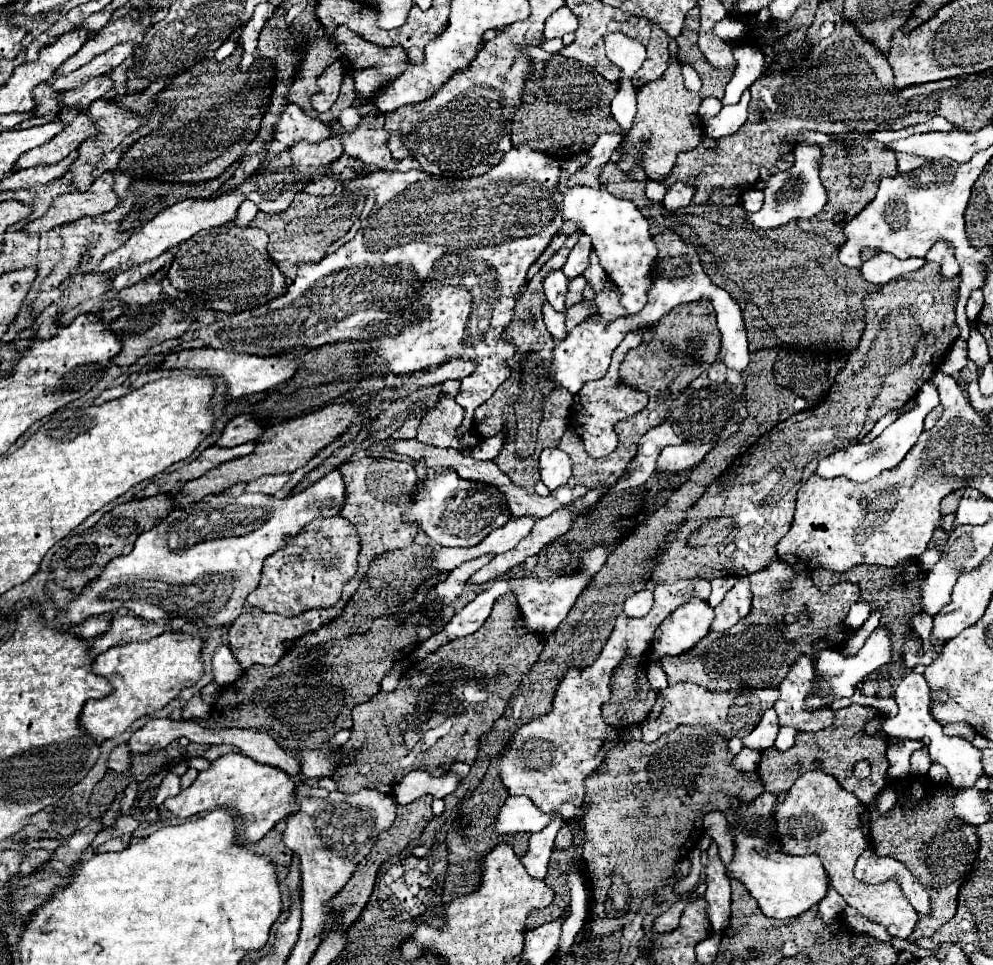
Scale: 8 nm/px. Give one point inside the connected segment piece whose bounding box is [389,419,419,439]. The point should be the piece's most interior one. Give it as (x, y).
(408, 430)

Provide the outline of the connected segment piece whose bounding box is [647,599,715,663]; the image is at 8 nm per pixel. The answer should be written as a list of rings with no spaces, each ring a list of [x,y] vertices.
[[[691,599],[681,605],[655,631],[653,651],[647,653],[649,663],[653,663],[657,655],[683,655],[693,649],[711,631],[713,619],[713,609],[701,599]]]

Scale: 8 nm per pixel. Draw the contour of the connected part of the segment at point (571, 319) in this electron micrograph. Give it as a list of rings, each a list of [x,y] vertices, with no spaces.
[[[581,301],[581,303],[573,305],[573,307],[569,307],[565,315],[567,315],[567,321],[565,321],[567,331],[571,331],[575,325],[579,325],[583,319],[589,317],[589,307],[585,305],[585,301]]]

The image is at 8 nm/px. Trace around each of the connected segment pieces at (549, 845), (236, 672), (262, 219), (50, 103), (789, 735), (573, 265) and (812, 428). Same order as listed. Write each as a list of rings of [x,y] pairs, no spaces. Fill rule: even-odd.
[[[557,817],[545,829],[531,835],[529,849],[521,857],[521,863],[523,863],[523,867],[527,869],[527,873],[531,877],[545,879],[547,863],[549,863],[549,857],[551,857],[551,851],[553,851],[553,841],[555,841],[555,837],[557,837],[563,823],[565,821],[561,821],[561,817]]]
[[[219,647],[213,655],[213,675],[215,675],[215,683],[219,685],[231,685],[233,681],[237,681],[237,677],[243,675],[243,671],[239,669],[239,663],[235,661],[231,649]]]
[[[301,191],[301,193],[297,193],[295,201],[291,203],[291,207],[285,213],[267,215],[267,213],[259,211],[249,225],[259,227],[269,235],[267,251],[269,251],[271,259],[277,263],[281,273],[285,273],[285,277],[293,279],[297,265],[321,261],[321,257],[327,253],[327,247],[331,243],[335,243],[337,239],[341,239],[351,229],[349,221],[345,221],[345,217],[349,217],[349,213],[345,213],[345,209],[341,209],[341,205],[345,205],[345,193],[315,197],[315,195]]]
[[[41,83],[35,91],[35,99],[37,99],[37,107],[33,109],[35,117],[29,121],[23,121],[21,125],[17,125],[17,129],[25,129],[25,127],[35,127],[35,125],[45,125],[57,119],[59,111],[63,109],[61,105],[61,93],[55,91],[51,87],[51,83]]]
[[[781,727],[781,729],[779,729],[779,735],[777,735],[777,741],[775,741],[775,749],[779,749],[779,751],[791,749],[793,743],[795,743],[795,735],[797,735],[797,733],[799,733],[799,731],[795,731],[795,729]]]
[[[587,234],[582,235],[582,245],[575,245],[567,257],[567,263],[563,267],[563,273],[573,279],[583,275],[583,271],[589,267],[589,253],[591,253],[591,238]]]
[[[925,263],[921,269],[907,273],[889,281],[881,291],[867,295],[865,309],[867,321],[865,331],[859,341],[857,351],[847,359],[845,367],[835,377],[833,387],[827,397],[815,409],[801,411],[787,421],[779,423],[775,429],[765,433],[745,455],[741,455],[713,485],[705,491],[697,505],[687,511],[687,521],[679,525],[675,533],[667,537],[667,549],[657,555],[657,567],[653,573],[653,583],[675,583],[679,579],[707,579],[717,577],[747,577],[755,571],[765,569],[771,561],[777,559],[777,543],[789,531],[793,513],[795,513],[795,495],[803,481],[815,473],[817,461],[827,457],[837,449],[845,449],[853,443],[859,443],[873,425],[889,411],[903,407],[923,383],[929,381],[933,371],[941,367],[947,353],[951,351],[953,341],[959,337],[959,327],[955,323],[955,301],[957,301],[959,281],[943,279],[937,263]],[[835,385],[845,385],[835,393]],[[901,385],[901,393],[889,389],[883,393],[883,387]]]

